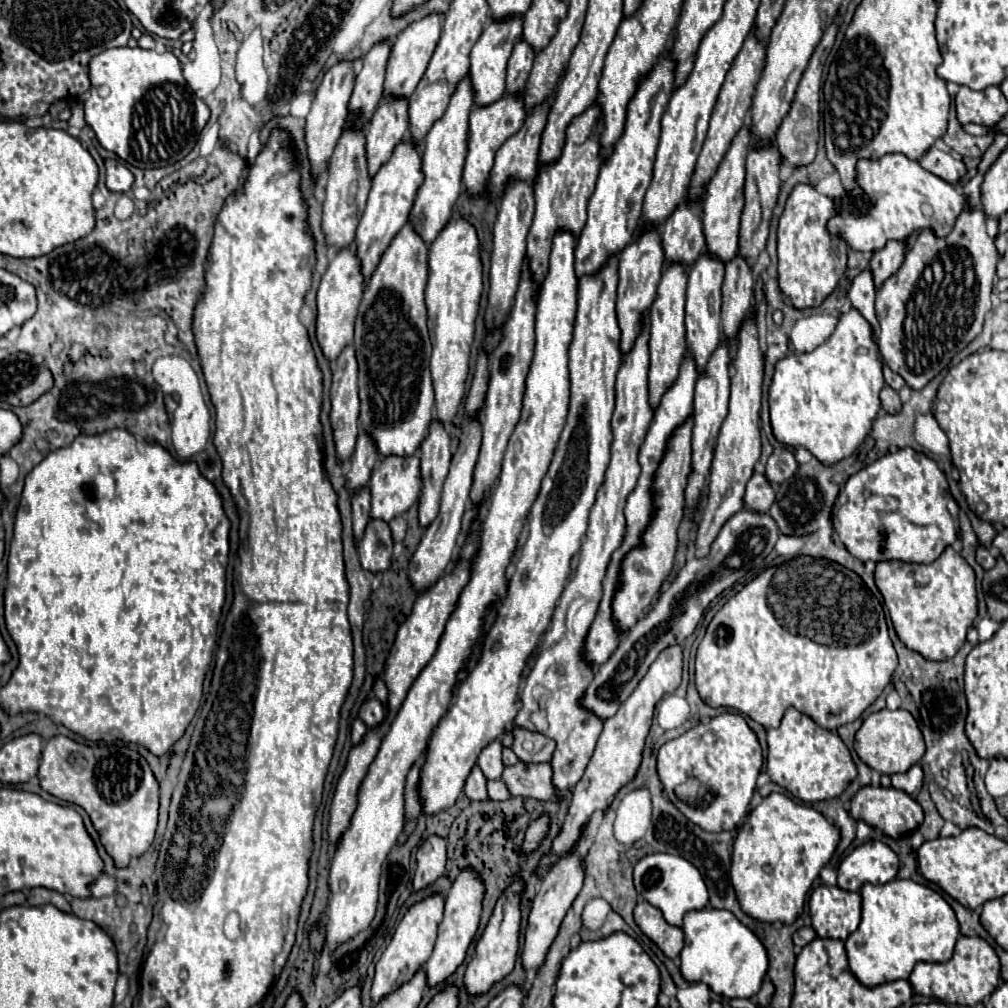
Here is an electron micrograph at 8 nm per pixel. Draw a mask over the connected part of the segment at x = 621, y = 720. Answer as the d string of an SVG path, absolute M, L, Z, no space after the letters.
M681 645L669 647L665 649L649 667L647 675L641 679L641 683L637 685L637 689L631 693L631 697L619 707L615 717L605 719L603 723L603 731L601 737L597 741L595 753L581 777L581 781L575 785L573 789L573 799L569 805L569 813L559 829L559 833L555 835L553 843L551 843L551 851L539 861L539 865L535 867L535 875L541 877L543 871L549 871L563 855L569 855L575 847L577 841L583 835L585 825L589 823L591 815L595 811L607 811L615 799L615 795L619 793L621 787L625 787L627 783L631 783L637 777L637 771L641 767L641 759L643 759L643 747L645 747L645 737L649 733L651 727L651 719L653 719L653 709L657 705L657 701L675 691L681 683L681 667L683 667L683 653L681 653Z

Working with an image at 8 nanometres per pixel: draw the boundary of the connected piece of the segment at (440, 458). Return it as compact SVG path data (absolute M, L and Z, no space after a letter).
M439 419L429 423L429 435L419 447L423 491L419 501L419 521L427 527L439 513L441 487L451 465L451 439Z

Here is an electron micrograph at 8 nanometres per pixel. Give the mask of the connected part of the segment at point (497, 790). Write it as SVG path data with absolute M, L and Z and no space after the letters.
M501 779L489 781L487 783L487 791L489 791L489 799L493 799L493 801L507 801L507 799L511 799L509 789L505 787L505 783L501 783Z

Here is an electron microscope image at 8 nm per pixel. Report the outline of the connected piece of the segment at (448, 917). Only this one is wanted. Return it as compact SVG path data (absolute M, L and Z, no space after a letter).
M465 869L455 879L451 891L447 893L445 917L439 925L439 933L437 933L433 953L431 953L429 961L425 963L425 975L427 975L427 985L429 987L435 987L435 985L443 983L463 963L463 959L467 955L467 949L469 949L469 945L471 945L471 941L477 933L477 925L479 925L479 917L481 917L481 899L483 899L483 885L481 885L479 877L475 875L475 871Z

